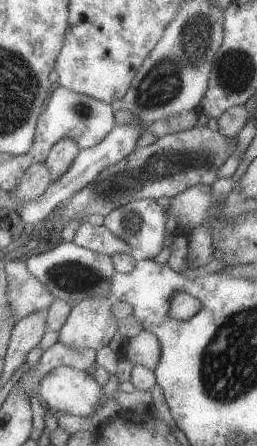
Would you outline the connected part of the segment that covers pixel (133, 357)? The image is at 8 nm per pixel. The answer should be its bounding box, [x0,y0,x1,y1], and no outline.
[121,330,161,372]

